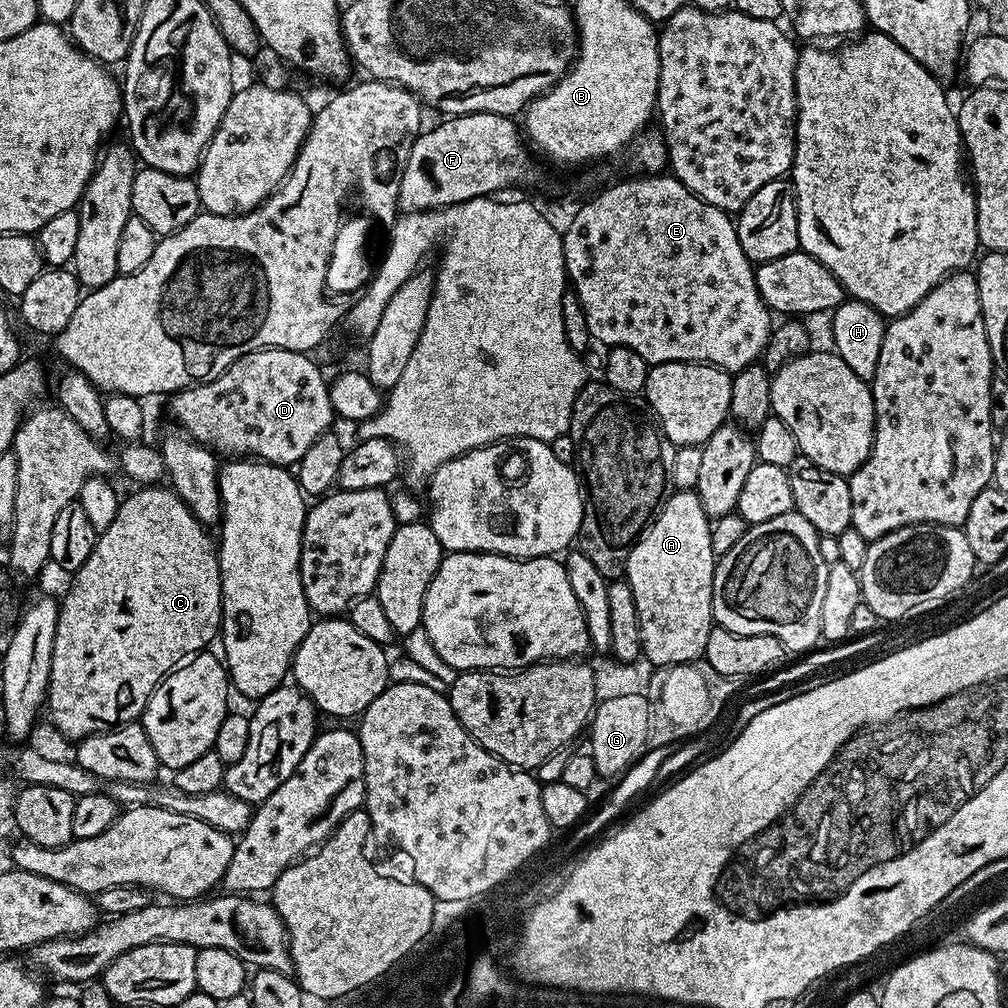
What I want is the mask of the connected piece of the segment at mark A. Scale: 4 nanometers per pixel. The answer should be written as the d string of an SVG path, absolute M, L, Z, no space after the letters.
M676 490L663 501L648 527L640 533L628 555L626 579L634 590L634 602L638 606L638 622L644 647L643 659L656 668L668 668L672 664L690 664L699 661L706 650L706 638L714 627L712 618L712 591L718 557L710 546L712 525L702 510L702 502L695 491Z

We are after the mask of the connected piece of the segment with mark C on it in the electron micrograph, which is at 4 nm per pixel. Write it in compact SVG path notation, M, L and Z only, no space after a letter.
M140 486L127 497L121 499L118 514L114 514L114 522L106 526L106 530L96 538L94 550L90 550L90 558L82 562L82 566L71 577L72 585L68 588L64 600L59 601L60 613L58 626L54 630L54 658L48 683L48 699L46 712L52 715L52 724L71 742L85 740L99 732L109 732L111 728L120 728L123 724L139 721L144 714L144 707L152 697L152 691L161 680L181 662L193 657L197 652L207 649L212 639L217 639L220 632L220 557L217 545L208 537L209 529L194 518L194 514L184 505L168 486Z

